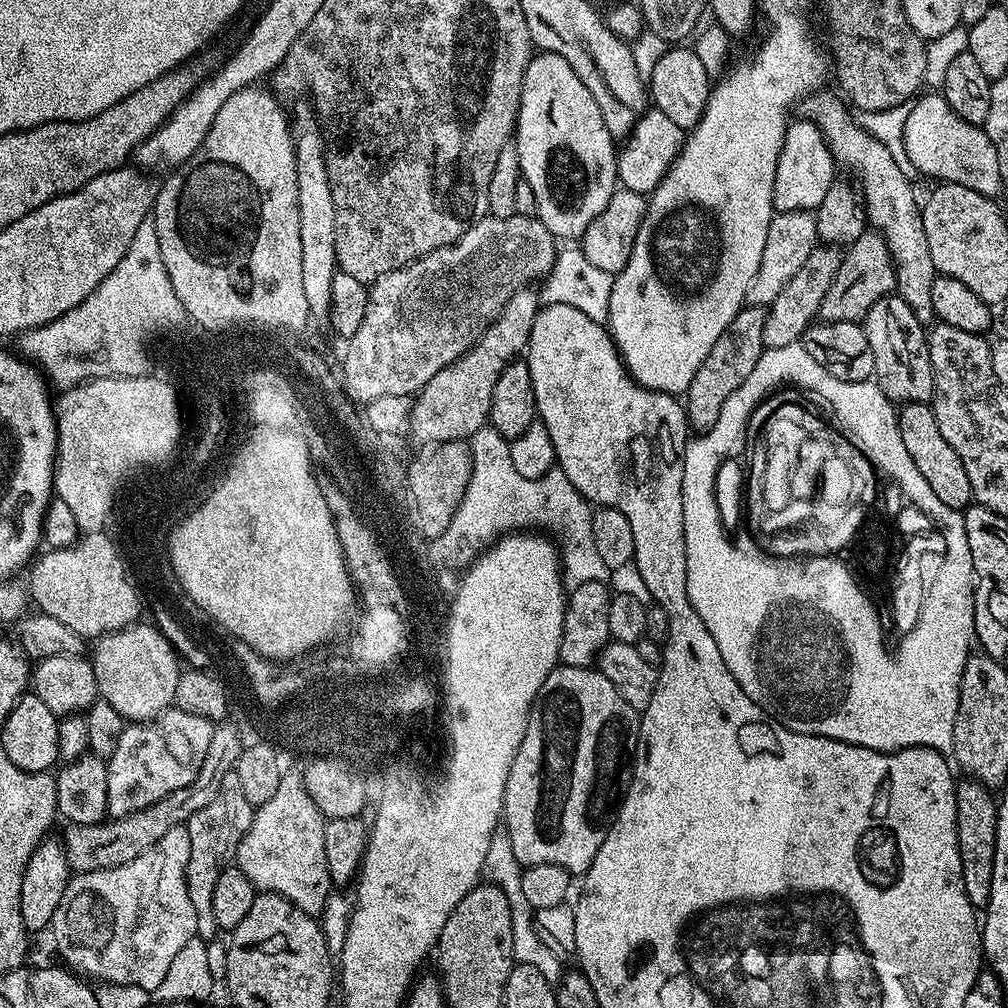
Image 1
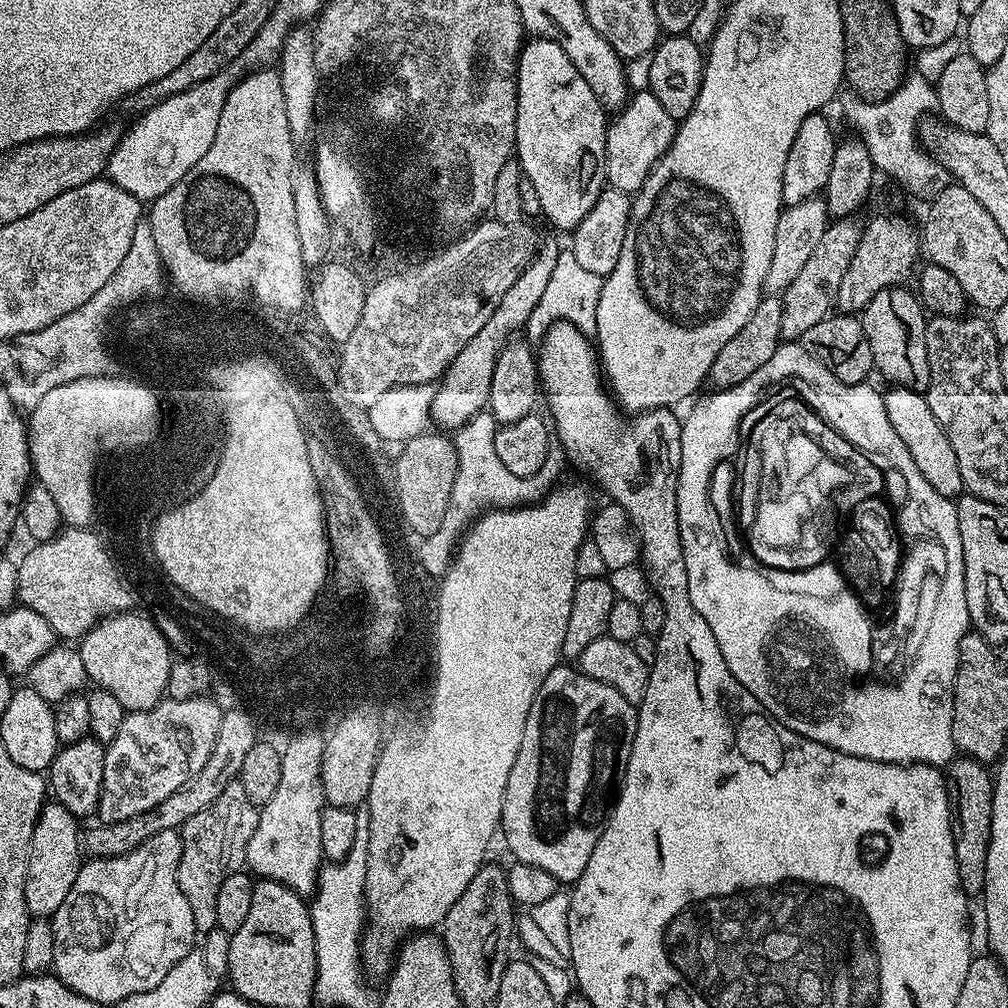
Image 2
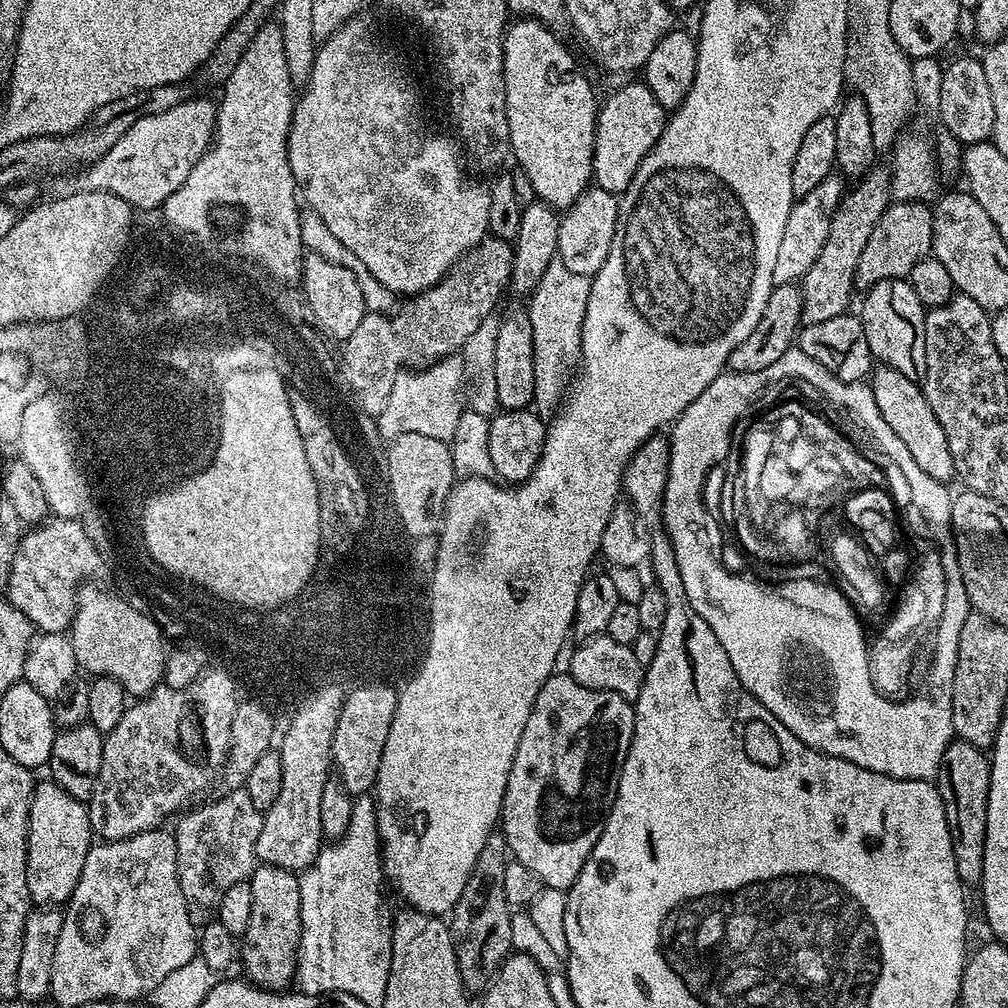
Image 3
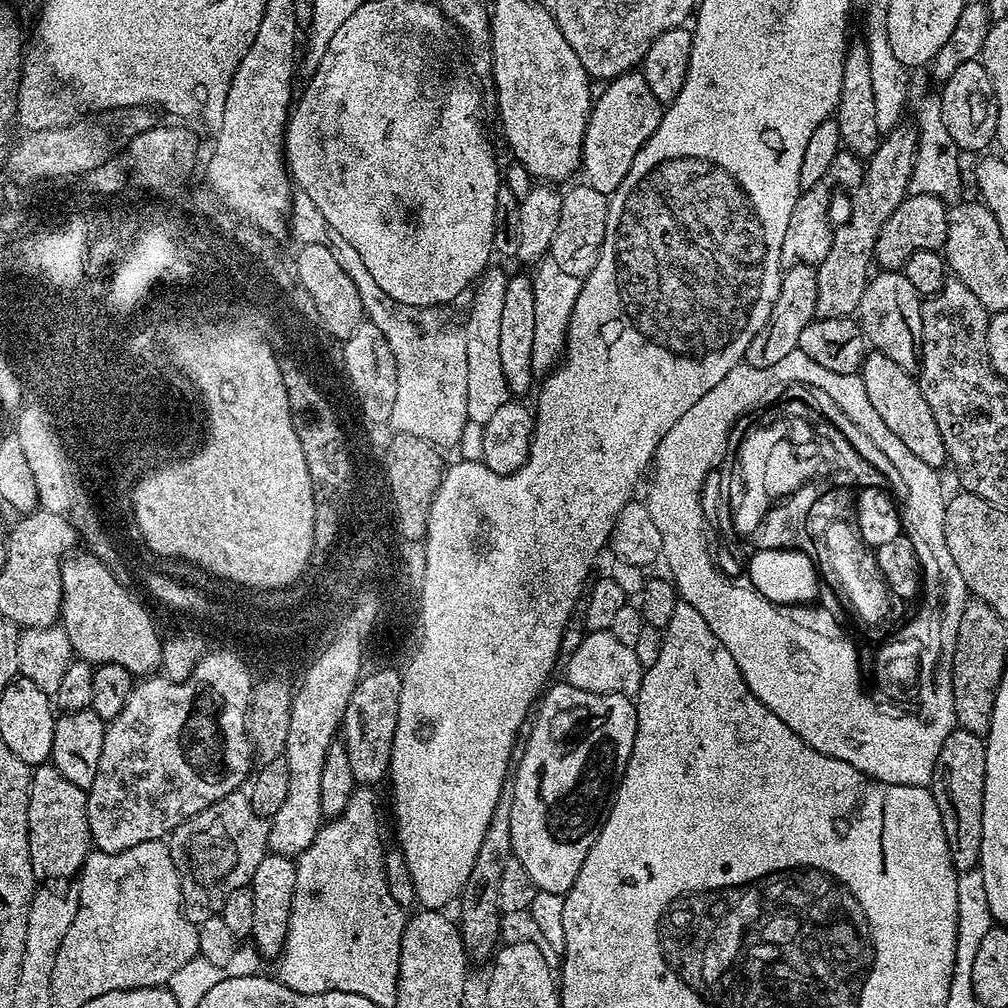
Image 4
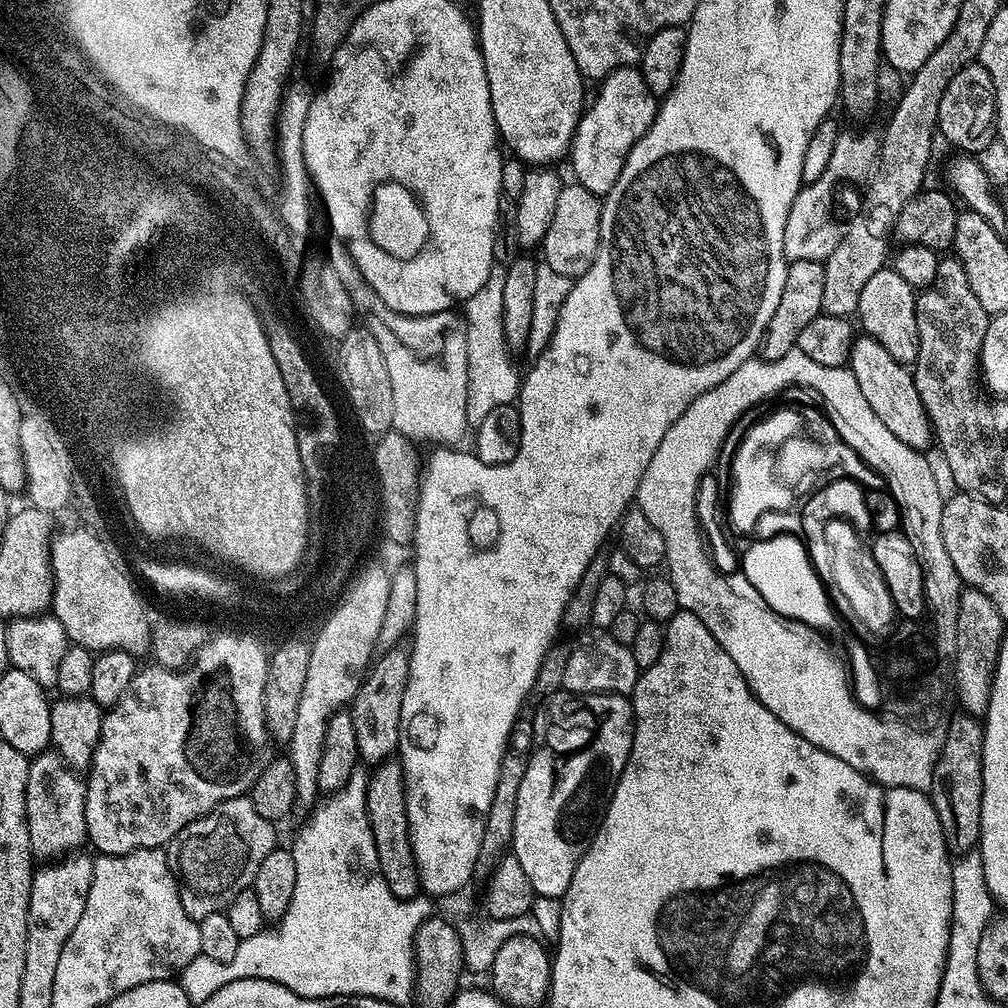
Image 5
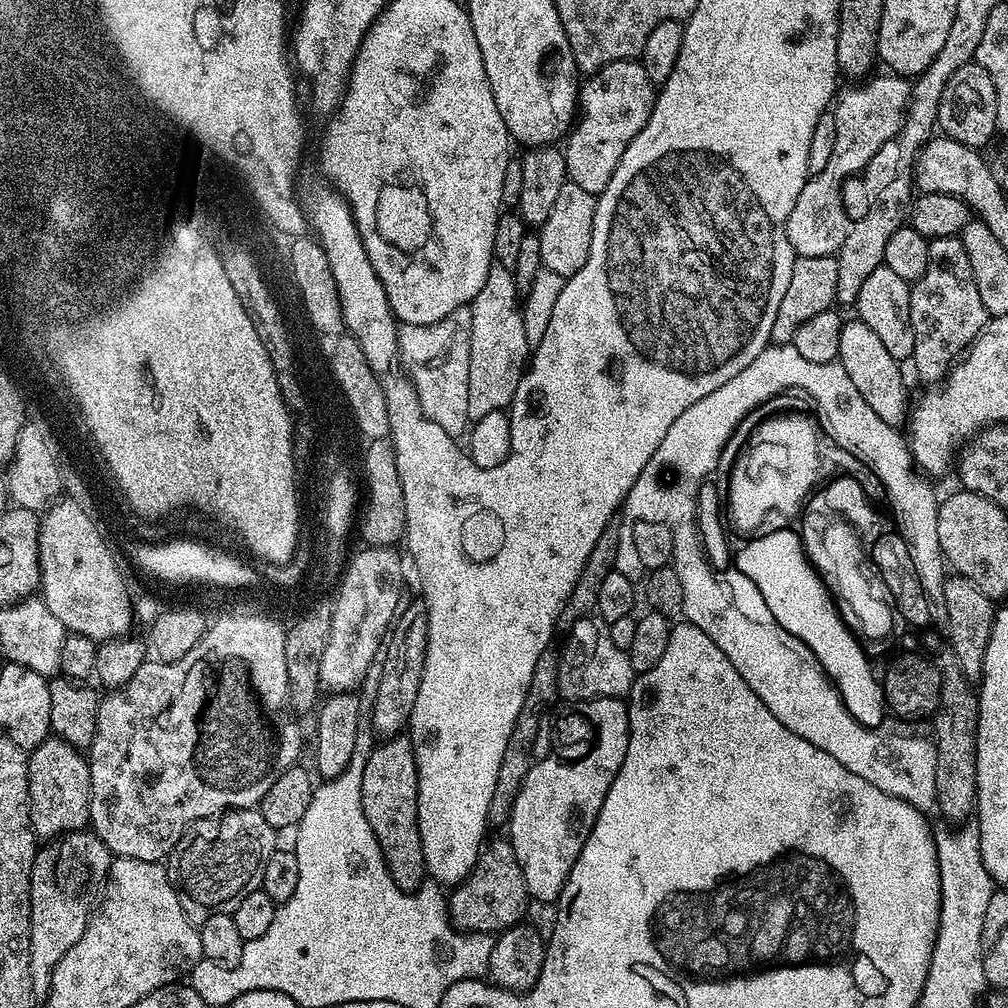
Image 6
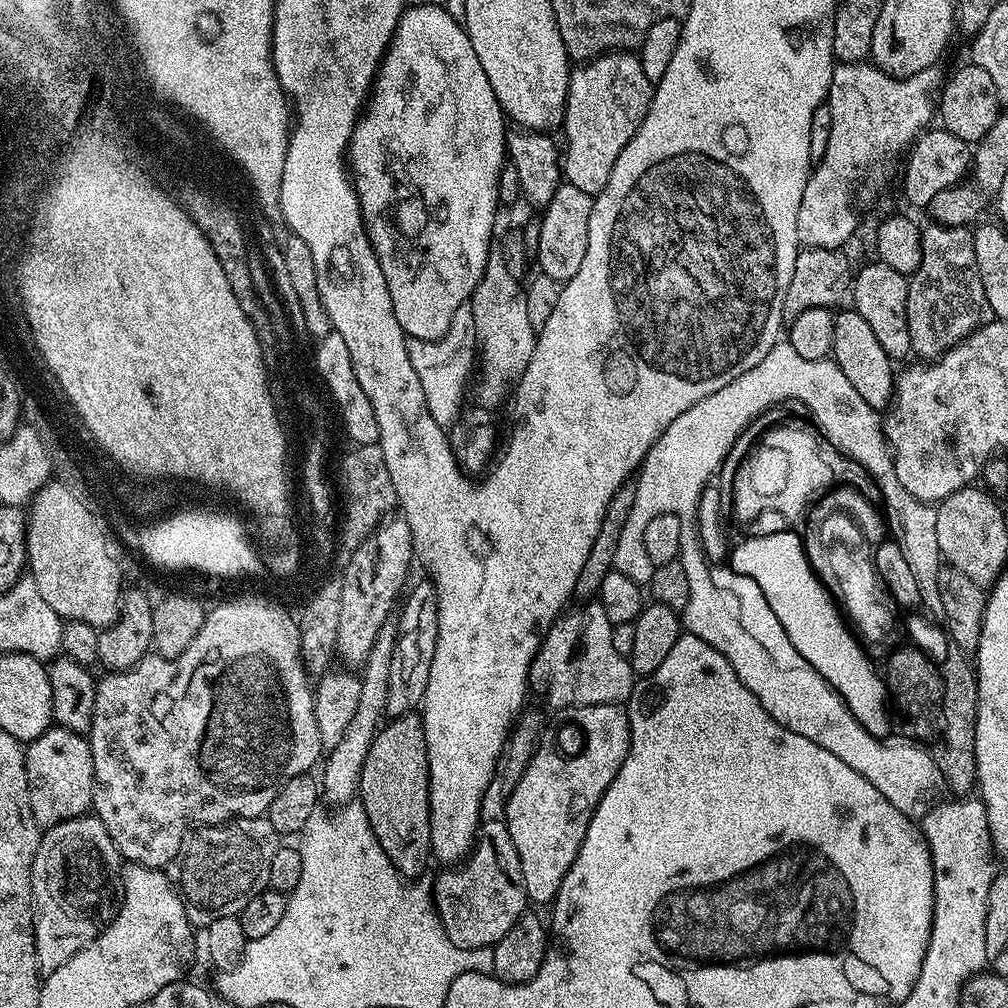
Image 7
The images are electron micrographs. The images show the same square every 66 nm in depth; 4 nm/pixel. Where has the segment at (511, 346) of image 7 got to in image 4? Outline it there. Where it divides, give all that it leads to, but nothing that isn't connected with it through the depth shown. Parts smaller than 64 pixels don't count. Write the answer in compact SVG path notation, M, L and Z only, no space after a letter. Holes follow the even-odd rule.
M487 271L473 291L470 314L462 331L466 338L466 408L469 423L490 422L492 415L510 399L506 378L499 361L499 329L507 275Z

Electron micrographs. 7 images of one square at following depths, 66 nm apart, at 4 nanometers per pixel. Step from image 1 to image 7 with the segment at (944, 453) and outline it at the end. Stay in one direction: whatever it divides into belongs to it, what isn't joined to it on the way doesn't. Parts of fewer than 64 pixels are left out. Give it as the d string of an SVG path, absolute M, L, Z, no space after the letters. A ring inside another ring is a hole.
M854 310L836 312L836 321L834 322L834 346L832 347L831 359L835 360L836 365L846 374L850 386L858 390L858 395L865 400L870 407L877 410L884 410L891 405L896 394L897 373L892 372L894 362L882 350L874 330Z

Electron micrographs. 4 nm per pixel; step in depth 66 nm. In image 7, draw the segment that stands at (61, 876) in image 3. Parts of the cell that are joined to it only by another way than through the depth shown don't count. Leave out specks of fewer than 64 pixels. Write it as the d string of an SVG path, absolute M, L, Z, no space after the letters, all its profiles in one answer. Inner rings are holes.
M59 726L47 728L24 748L30 810L41 829L47 830L70 818L85 815L92 807L94 758L91 743L81 733Z

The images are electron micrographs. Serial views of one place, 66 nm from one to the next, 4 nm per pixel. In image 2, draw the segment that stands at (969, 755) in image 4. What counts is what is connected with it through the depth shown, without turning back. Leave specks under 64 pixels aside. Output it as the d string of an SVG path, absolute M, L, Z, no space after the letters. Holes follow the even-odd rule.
M956 758L946 768L948 785L948 801L952 811L952 833L954 834L954 858L958 862L958 878L962 882L962 890L970 898L983 893L986 886L986 854L990 850L992 837L992 803L994 802L994 776L980 761L971 758Z

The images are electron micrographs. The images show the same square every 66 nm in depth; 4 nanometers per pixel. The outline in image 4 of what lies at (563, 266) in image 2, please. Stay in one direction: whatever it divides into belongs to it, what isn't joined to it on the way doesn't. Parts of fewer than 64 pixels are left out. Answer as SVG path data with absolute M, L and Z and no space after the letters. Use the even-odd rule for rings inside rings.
M546 255L540 260L532 274L534 286L534 341L531 351L533 375L544 377L555 369L563 357L567 344L569 318L572 316L574 303L578 300L583 281L576 275L563 273L558 269L558 262Z

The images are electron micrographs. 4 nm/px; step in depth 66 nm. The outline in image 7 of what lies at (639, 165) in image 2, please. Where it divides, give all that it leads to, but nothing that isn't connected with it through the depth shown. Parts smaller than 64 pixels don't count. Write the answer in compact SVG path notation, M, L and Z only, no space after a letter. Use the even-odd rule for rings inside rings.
M608 52L571 69L562 125L568 143L568 149L562 152L562 176L567 183L592 197L603 190L610 182L610 170L614 170L618 154L626 150L630 138L642 126L653 91L654 81L646 78L639 55L632 52Z

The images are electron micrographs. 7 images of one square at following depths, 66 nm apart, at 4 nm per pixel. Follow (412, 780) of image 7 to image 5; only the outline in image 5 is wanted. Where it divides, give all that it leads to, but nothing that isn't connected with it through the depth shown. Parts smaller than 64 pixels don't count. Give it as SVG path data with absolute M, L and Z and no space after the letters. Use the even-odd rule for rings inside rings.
M389 758L371 769L366 790L366 810L370 830L374 834L374 846L378 850L378 866L390 894L399 900L412 900L421 895L420 875L414 862L414 850L410 846L410 830L406 818L406 789L404 771L399 759Z

